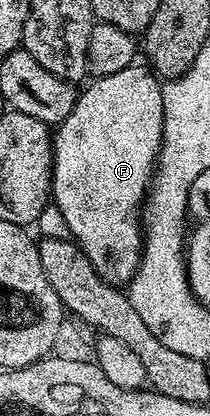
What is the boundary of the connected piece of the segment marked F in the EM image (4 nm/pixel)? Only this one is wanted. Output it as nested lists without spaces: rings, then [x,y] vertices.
[[[135,62],[128,65],[124,70],[116,70],[116,74],[99,76],[91,79],[89,83],[79,91],[76,106],[72,106],[72,114],[64,118],[64,122],[53,129],[52,139],[54,142],[54,187],[52,189],[53,207],[58,207],[58,212],[62,215],[62,220],[66,223],[66,228],[74,243],[82,247],[82,253],[90,259],[90,265],[100,274],[100,278],[107,284],[115,286],[129,285],[130,279],[136,274],[138,263],[142,261],[142,246],[144,243],[144,228],[140,223],[140,209],[143,207],[146,193],[150,187],[150,182],[158,162],[158,152],[162,149],[162,127],[164,126],[164,102],[162,101],[163,85],[159,77],[155,75],[149,67]]]

